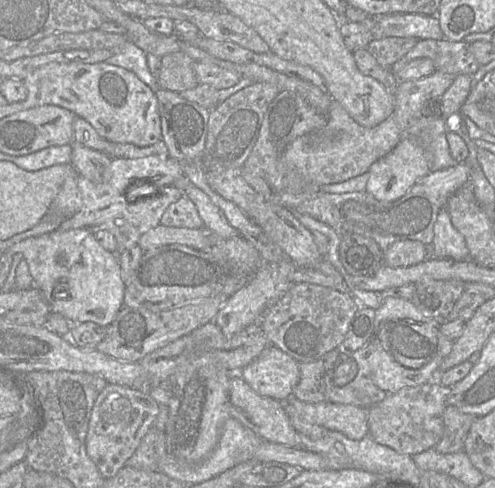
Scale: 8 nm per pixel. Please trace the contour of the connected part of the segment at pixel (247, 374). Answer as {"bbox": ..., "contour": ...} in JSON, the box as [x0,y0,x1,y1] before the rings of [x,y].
{"bbox":[240,345,300,401],"contour":[[[268,345],[250,364],[240,370],[241,378],[258,394],[282,401],[293,396],[300,379],[299,362],[279,348]]]}

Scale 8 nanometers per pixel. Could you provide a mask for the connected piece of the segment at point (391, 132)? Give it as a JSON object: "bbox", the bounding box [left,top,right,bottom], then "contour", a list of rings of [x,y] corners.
{"bbox":[284,71,454,187],"contour":[[[435,71],[419,80],[399,81],[393,94],[394,111],[386,120],[372,128],[358,124],[339,102],[333,100],[326,125],[292,141],[284,151],[285,161],[315,187],[341,183],[367,173],[374,162],[390,153],[406,135],[409,127],[420,117],[424,103],[431,98],[441,97],[454,78],[450,74]]]}

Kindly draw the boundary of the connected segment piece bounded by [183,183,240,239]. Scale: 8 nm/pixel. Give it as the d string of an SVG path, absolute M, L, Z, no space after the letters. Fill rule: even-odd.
M189 183L183 190L183 195L195 204L199 217L208 231L223 239L240 235L240 233L230 225L222 211L212 203L208 195L195 185Z

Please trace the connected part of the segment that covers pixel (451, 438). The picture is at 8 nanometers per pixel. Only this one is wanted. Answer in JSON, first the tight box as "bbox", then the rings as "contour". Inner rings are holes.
{"bbox":[434,406,476,454],"contour":[[[447,406],[443,414],[444,433],[434,449],[440,454],[463,452],[465,438],[476,418],[454,406]]]}

